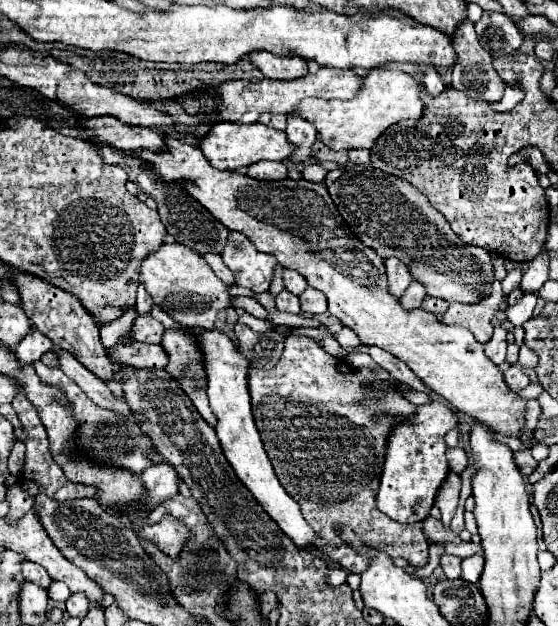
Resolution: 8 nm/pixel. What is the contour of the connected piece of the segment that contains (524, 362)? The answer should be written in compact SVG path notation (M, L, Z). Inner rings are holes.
M521 346L521 352L519 352L519 364L521 366L527 366L527 368L535 368L539 364L539 356L527 348L527 346Z

